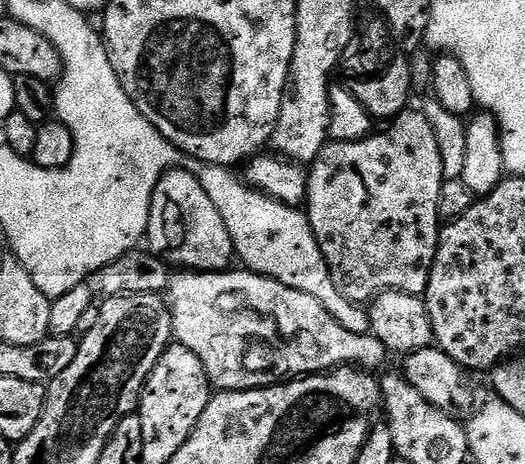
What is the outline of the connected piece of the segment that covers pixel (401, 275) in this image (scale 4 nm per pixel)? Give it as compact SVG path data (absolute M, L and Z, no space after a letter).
M415 107L399 113L389 125L392 126L385 133L376 131L361 141L332 141L324 146L307 170L306 212L314 239L318 239L334 287L361 307L388 289L415 297L424 294L440 242L442 218L438 199L446 178L434 127L430 127L430 119Z

